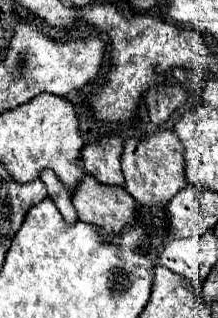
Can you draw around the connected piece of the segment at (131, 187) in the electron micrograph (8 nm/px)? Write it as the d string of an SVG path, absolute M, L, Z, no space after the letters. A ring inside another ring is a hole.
M161 130L151 136L145 136L143 140L139 138L127 138L123 156L121 156L121 166L125 174L125 188L127 192L141 204L167 204L185 184L185 160L183 160L183 144L177 138L175 130Z

